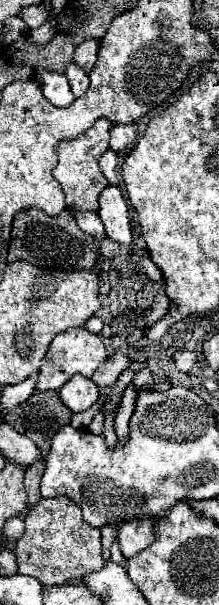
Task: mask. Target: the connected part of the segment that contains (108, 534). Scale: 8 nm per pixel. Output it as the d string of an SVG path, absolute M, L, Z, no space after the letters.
M106 525L101 528L102 535L102 553L104 559L110 559L110 547L115 542L117 536L117 527Z

